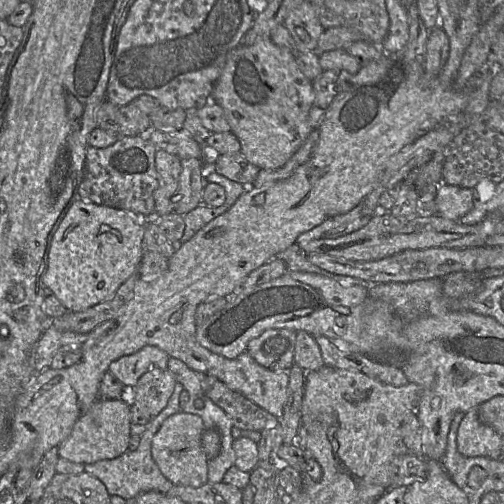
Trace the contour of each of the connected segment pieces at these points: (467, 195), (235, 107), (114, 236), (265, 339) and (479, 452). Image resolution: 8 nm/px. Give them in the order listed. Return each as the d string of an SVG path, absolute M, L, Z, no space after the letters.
M442 183L433 201L435 215L459 221L473 207L473 192L467 188Z
M267 38L251 46L239 45L228 53L225 67L211 94L211 102L224 110L230 131L240 141L241 154L251 164L266 170L284 166L305 143L312 131L309 112L315 97L313 81L301 72L296 57Z
M76 199L67 209L47 249L47 266L42 283L69 312L80 312L114 297L118 288L138 271L145 247L144 222L126 210Z
M269 329L252 339L246 351L258 364L272 371L287 371L294 365L296 332Z
M478 409L465 413L457 432L457 450L465 457L502 458L502 436L483 423Z

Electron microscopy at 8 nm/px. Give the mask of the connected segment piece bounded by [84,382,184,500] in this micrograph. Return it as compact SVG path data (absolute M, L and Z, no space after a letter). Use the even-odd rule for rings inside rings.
M177 382L165 408L157 416L152 418L147 429L141 435L140 444L136 450L127 450L122 455L113 459L100 460L95 463L85 464L84 471L99 479L105 485L110 496L116 495L128 500L150 491L167 493L173 487L173 483L162 474L155 463L152 457L151 447L153 437L160 429L163 422L171 415L180 411L179 398L183 390L183 386Z

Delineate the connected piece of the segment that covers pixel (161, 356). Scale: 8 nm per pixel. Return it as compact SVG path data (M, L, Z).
M145 346L141 350L113 361L108 371L127 389L133 389L139 378L152 368L167 368L169 356L156 346Z

